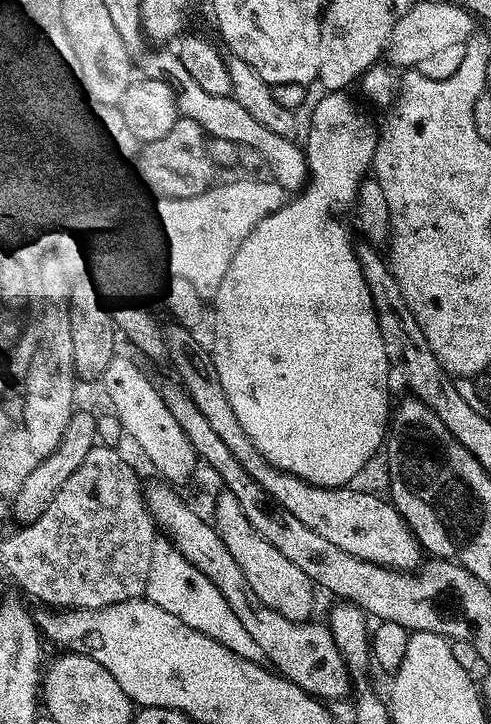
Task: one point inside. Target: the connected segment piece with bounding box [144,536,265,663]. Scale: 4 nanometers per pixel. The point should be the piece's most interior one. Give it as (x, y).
(173, 583)

